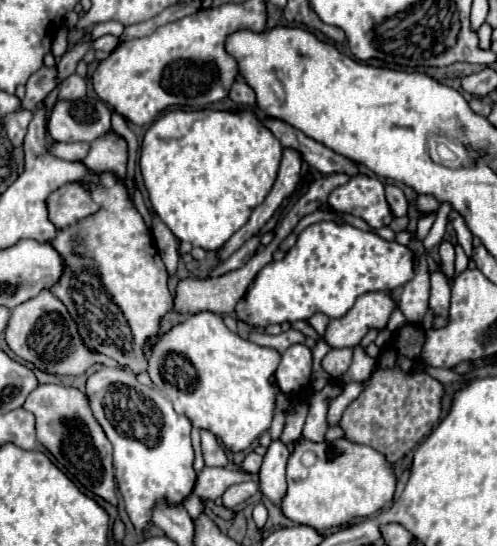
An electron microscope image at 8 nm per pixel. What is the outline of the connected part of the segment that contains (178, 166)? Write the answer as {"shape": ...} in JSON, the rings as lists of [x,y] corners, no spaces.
{"shape":[[[212,108],[200,112],[174,110],[162,114],[148,128],[142,142],[140,168],[150,204],[172,234],[206,252],[216,252],[250,220],[252,210],[264,202],[276,180],[280,158],[282,144],[278,144],[278,138],[260,124],[254,110],[242,110],[238,114]]]}

